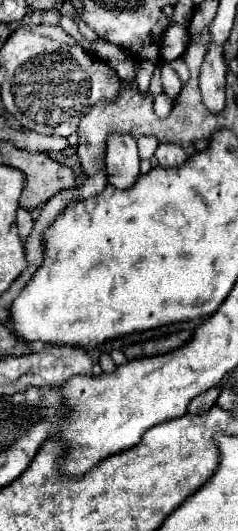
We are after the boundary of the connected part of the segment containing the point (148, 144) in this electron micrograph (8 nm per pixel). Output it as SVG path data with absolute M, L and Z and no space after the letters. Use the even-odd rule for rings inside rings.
M139 136L137 138L137 146L139 146L139 156L141 158L151 158L153 156L153 152L155 152L155 148L157 148L157 138L153 138L153 136Z

